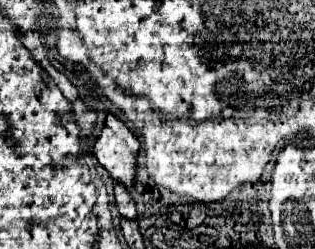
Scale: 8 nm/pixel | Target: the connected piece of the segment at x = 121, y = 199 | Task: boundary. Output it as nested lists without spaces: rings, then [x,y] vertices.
[[[115,184],[115,206],[119,210],[119,214],[127,220],[137,220],[137,210],[135,210],[135,202],[131,198],[131,194],[121,186]]]

